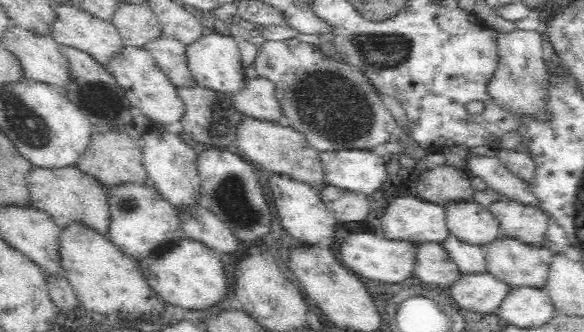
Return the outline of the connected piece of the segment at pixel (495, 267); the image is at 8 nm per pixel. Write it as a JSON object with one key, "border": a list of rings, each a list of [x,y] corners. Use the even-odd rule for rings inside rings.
{"border":[[[500,236],[484,247],[485,269],[510,286],[544,288],[549,272],[546,252],[541,246]]]}

